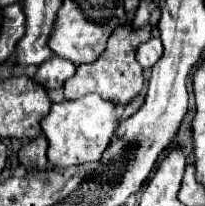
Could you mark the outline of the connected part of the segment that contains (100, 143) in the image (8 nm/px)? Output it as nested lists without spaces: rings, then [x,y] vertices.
[[[84,95],[82,99],[54,103],[50,113],[42,119],[42,131],[48,139],[48,161],[52,167],[72,167],[82,163],[96,163],[108,147],[108,141],[118,125],[116,107],[106,103],[100,95]]]

